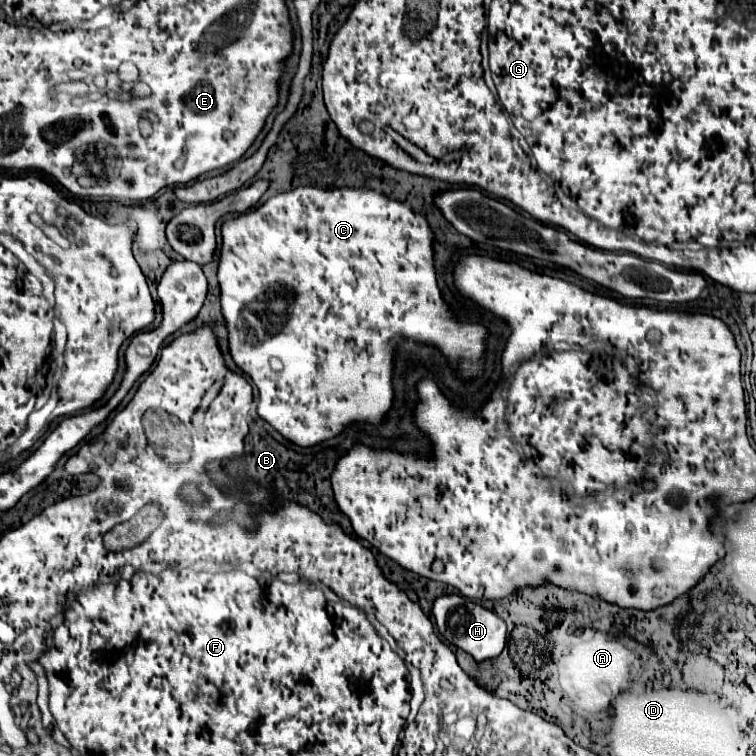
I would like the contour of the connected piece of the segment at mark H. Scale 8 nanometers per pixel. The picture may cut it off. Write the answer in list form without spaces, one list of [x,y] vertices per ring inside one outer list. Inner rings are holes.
[[[444,594],[440,598],[436,598],[434,606],[432,606],[432,614],[438,626],[438,632],[444,640],[448,640],[450,644],[462,648],[464,652],[472,654],[474,660],[488,660],[488,658],[496,658],[504,646],[506,646],[506,622],[496,616],[494,612],[486,610],[484,606],[458,596],[458,594]]]

